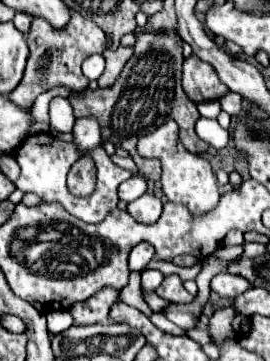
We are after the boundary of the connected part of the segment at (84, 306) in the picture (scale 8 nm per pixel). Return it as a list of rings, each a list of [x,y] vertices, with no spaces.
[[[105,287],[97,291],[97,295],[89,297],[85,303],[75,303],[71,307],[71,315],[77,325],[107,323],[113,303],[119,303],[119,291],[113,291],[113,287]]]

